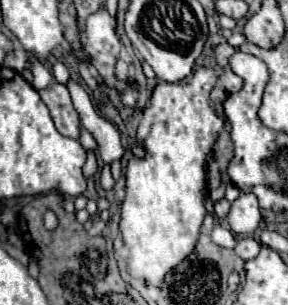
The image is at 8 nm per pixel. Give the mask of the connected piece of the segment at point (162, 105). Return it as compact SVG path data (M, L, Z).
M200 67L198 71L194 71L192 77L188 77L186 81L180 81L180 83L158 83L154 93L152 93L152 105L144 111L144 117L138 125L138 143L142 143L144 151L146 151L146 157L144 159L132 159L128 163L128 171L126 171L126 199L122 203L122 217L120 217L120 233L124 237L124 245L128 249L128 273L134 277L134 279L144 279L148 285L154 285L154 287L160 287L162 281L164 281L164 275L168 275L178 263L182 263L196 247L196 241L198 241L198 235L200 235L200 225L204 221L204 215L206 215L206 209L204 209L204 191L206 191L206 161L210 159L212 155L212 145L218 137L218 131L222 129L222 119L212 111L210 103L208 103L208 95L212 91L212 87L216 85L218 77L212 69L206 69L206 67Z

